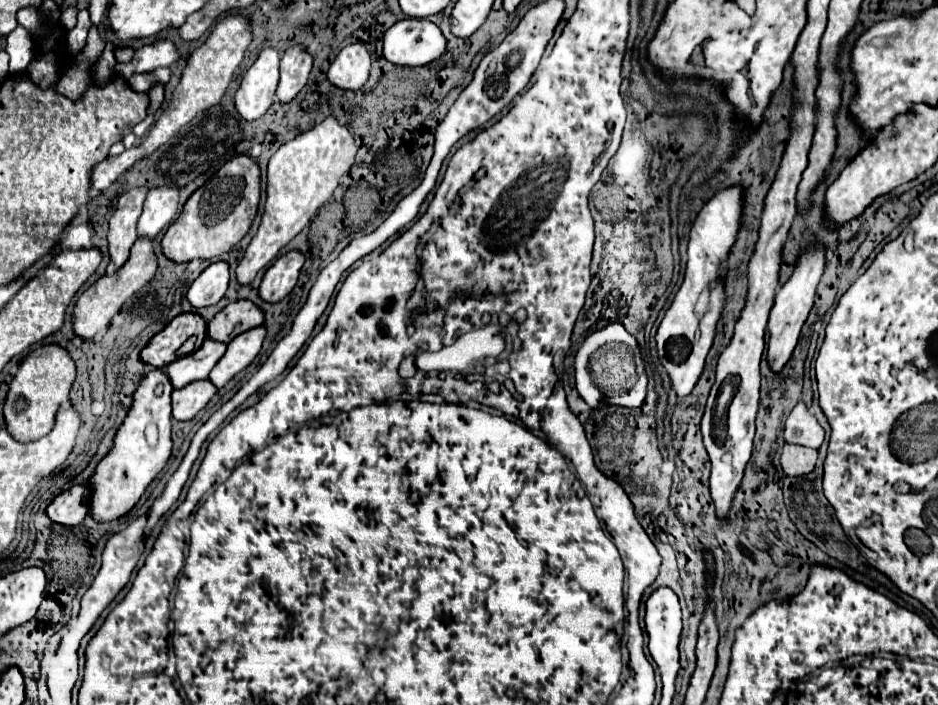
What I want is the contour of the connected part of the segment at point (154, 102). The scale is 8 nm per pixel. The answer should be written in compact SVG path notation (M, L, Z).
M154 83L150 87L148 95L150 95L150 107L148 107L148 111L154 113L162 105L162 101L164 101L164 85L162 83Z

